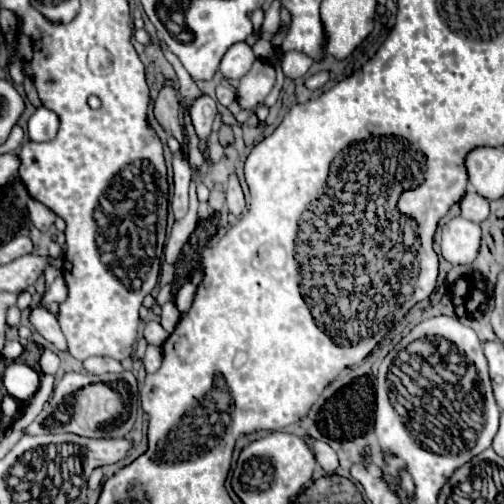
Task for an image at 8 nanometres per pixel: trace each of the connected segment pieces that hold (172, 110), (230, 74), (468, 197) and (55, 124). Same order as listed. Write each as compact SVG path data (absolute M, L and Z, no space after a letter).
M165 85L159 91L153 113L155 113L155 119L159 121L159 125L165 131L169 131L181 145L183 143L183 131L181 131L181 125L179 125L179 101L177 101L177 93L171 85Z
M235 43L223 55L221 65L219 65L219 71L223 73L225 79L239 81L251 69L253 61L255 61L255 55L253 55L251 47L247 43Z
M471 189L465 191L465 195L461 197L459 209L461 209L461 217L475 223L481 223L483 219L489 217L489 201Z
M39 107L31 115L29 129L27 129L31 141L49 141L57 135L57 131L59 131L59 117L53 111Z

